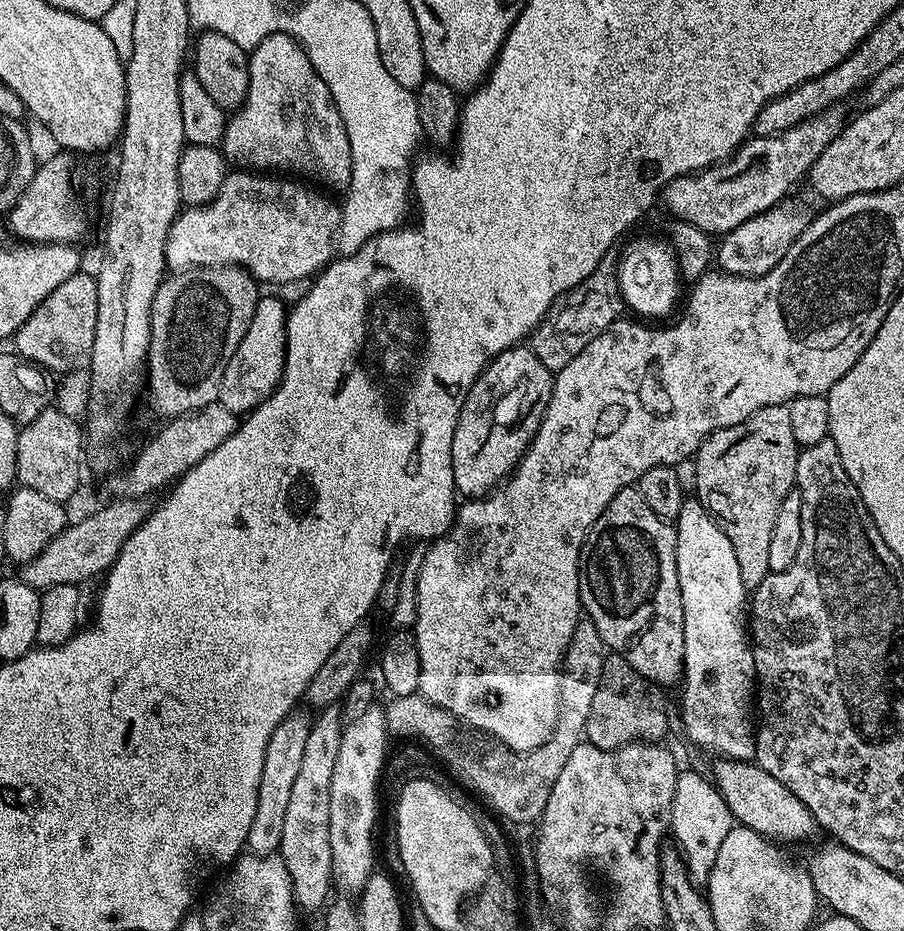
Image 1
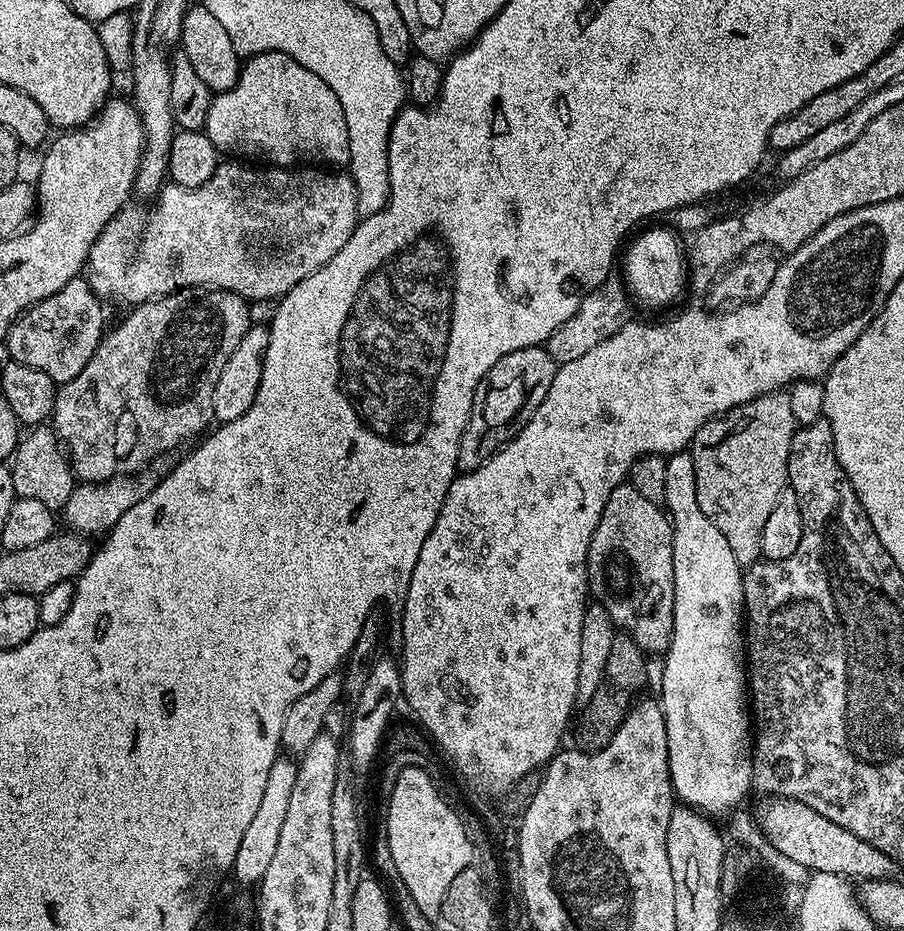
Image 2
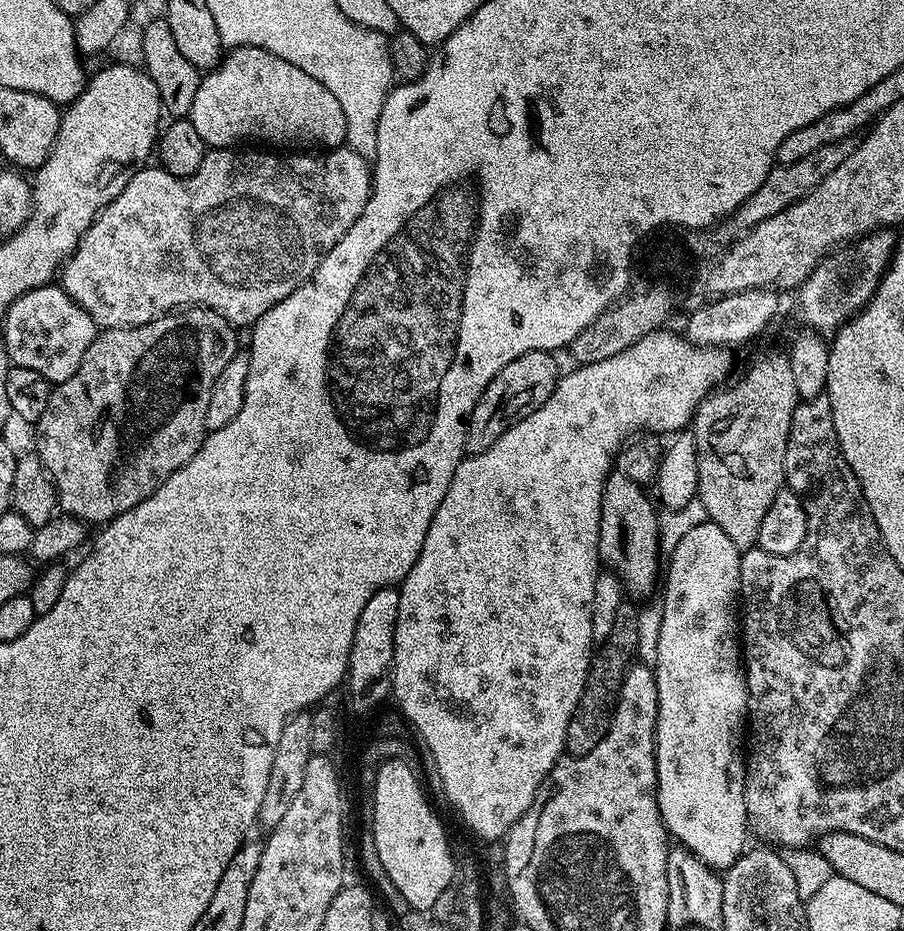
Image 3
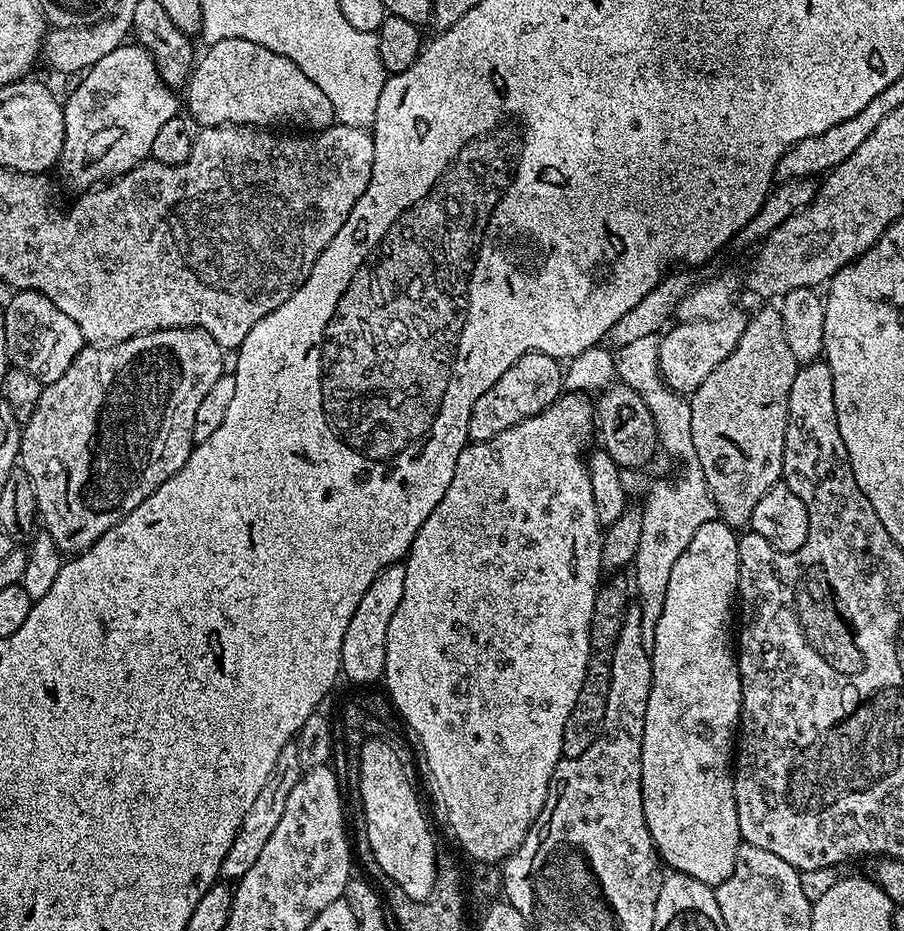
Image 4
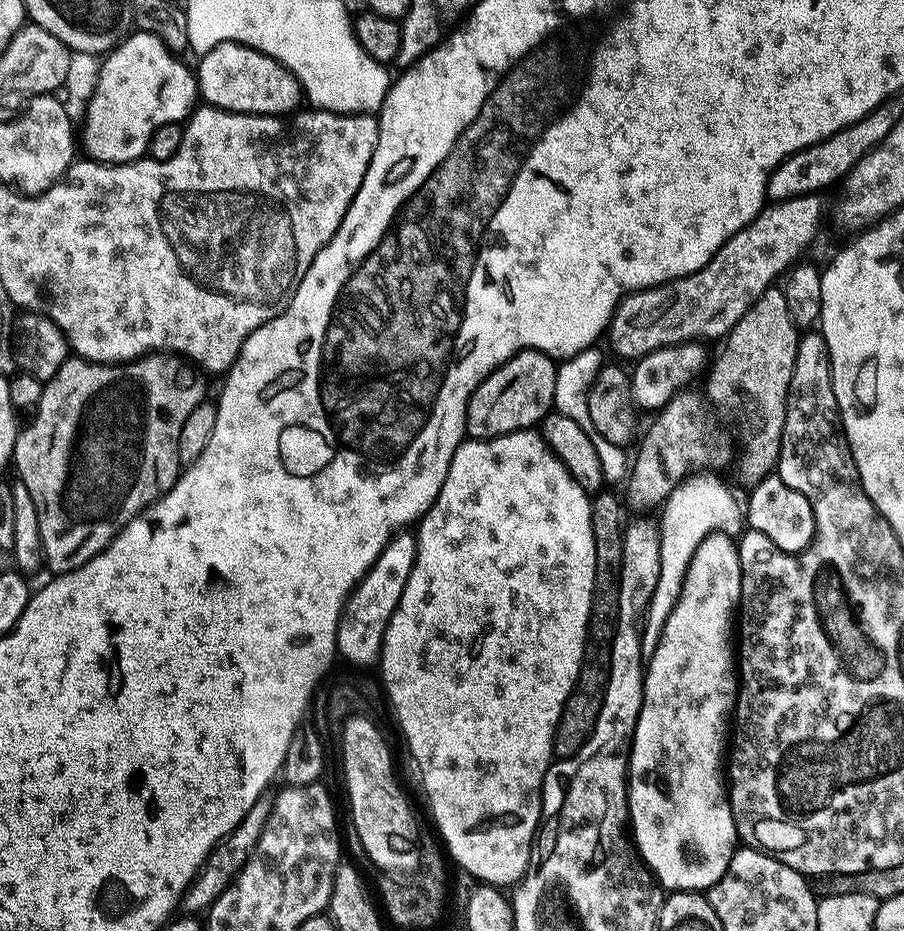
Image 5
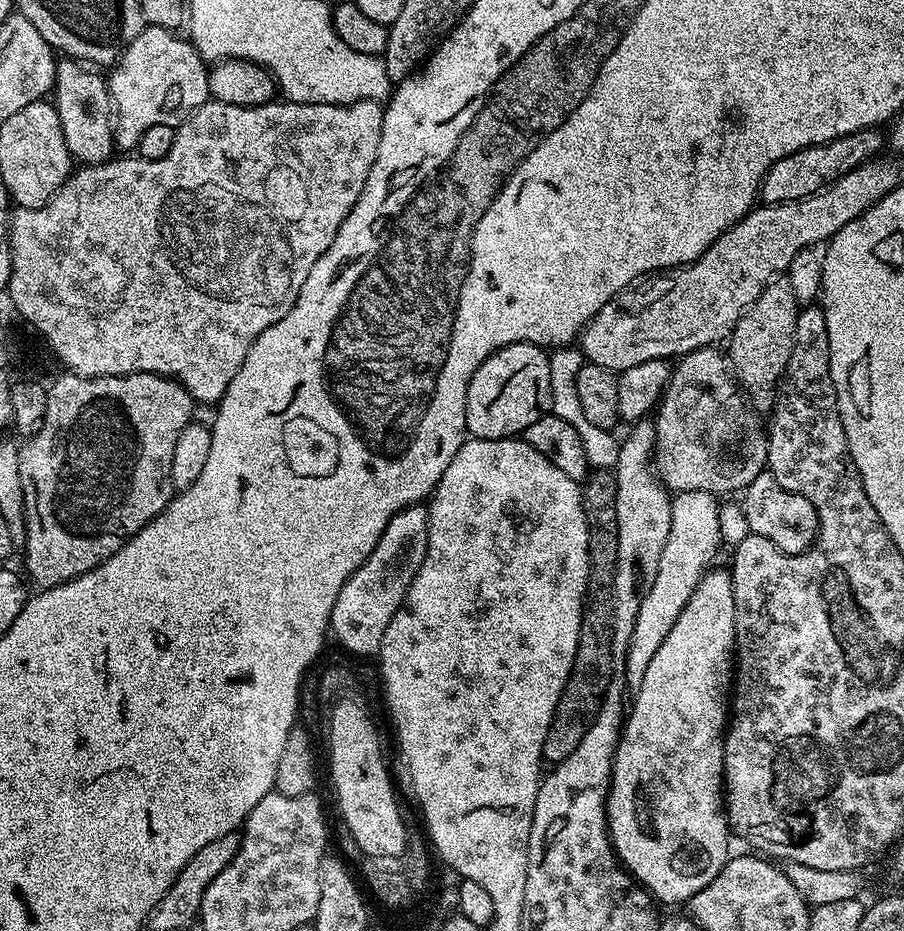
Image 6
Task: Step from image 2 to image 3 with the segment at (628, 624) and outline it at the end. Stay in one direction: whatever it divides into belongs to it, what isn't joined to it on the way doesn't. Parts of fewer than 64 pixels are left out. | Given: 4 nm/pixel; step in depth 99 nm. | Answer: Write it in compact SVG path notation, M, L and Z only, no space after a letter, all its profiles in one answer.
M614 470L606 478L600 507L600 563L620 577L623 591L632 596L650 595L662 572L658 508L653 497L644 492L645 485Z

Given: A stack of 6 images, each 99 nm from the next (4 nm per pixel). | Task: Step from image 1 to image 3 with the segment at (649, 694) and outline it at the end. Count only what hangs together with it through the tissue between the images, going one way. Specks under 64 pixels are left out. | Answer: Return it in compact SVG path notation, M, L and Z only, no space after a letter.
M632 602L621 603L618 614L614 618L614 626L610 626L610 634L602 641L603 647L601 648L605 648L601 652L599 649L598 655L593 659L592 666L588 670L588 684L582 690L582 698L578 698L578 706L574 706L574 714L570 714L570 726L566 726L566 742L564 743L567 755L590 754L590 750L594 750L594 746L598 746L598 742L602 742L602 738L608 733L608 727L612 721L612 710L616 707L616 695L620 692L624 681L626 671L624 660L631 661L638 646L638 608L637 605L628 603Z

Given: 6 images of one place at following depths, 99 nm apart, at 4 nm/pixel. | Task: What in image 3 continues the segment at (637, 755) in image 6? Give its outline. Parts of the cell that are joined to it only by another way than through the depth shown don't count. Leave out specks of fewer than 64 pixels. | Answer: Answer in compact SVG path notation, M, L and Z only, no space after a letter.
M705 522L700 525L695 525L692 530L680 542L666 560L666 575L662 580L662 588L664 584L664 600L662 599L662 614L661 634L658 639L658 660L654 667L656 674L656 685L658 686L658 718L656 719L656 801L658 802L658 810L662 814L662 822L668 830L668 835L681 848L689 848L692 853L697 856L703 864L708 865L713 870L726 870L740 856L740 853L745 851L746 843L744 839L749 839L750 829L748 826L748 815L746 814L746 798L744 797L744 769L746 767L746 756L742 751L742 745L746 740L746 717L748 715L748 684L744 680L744 666L742 663L742 624L738 619L738 597L740 595L740 557L741 549L734 546L734 542L730 542L730 538L726 538L726 534L722 534L722 530L718 525L711 522Z

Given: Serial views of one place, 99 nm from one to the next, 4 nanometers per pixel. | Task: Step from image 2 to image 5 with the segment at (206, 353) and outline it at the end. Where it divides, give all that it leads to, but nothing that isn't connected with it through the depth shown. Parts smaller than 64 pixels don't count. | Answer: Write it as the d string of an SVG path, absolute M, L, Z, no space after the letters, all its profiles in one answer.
M157 352L118 364L99 364L73 355L65 361L52 378L44 381L42 398L36 403L34 409L36 417L25 428L23 425L16 433L12 464L14 472L16 468L17 474L20 475L17 476L19 483L24 484L26 490L30 490L30 498L34 498L34 506L38 510L38 532L42 534L44 563L47 571L50 570L49 573L73 572L75 568L80 568L86 562L90 562L90 558L97 556L124 525L131 522L139 512L150 507L155 500L165 496L174 486L174 482L180 477L182 471L178 458L178 434L182 434L182 426L186 426L186 418L190 418L190 410L194 410L194 406L205 403L203 378L205 379L195 367L189 366L179 355Z

